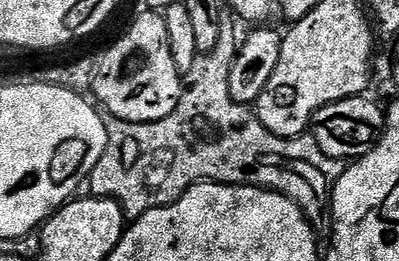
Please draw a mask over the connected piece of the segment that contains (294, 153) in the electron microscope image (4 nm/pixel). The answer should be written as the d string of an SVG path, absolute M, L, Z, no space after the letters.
M229 26L221 27L218 46L212 52L197 56L194 66L186 74L182 84L178 106L166 118L149 124L128 124L111 114L104 116L108 127L108 141L102 158L91 174L93 196L106 196L117 200L125 217L135 218L155 208L173 204L186 189L201 182L217 184L254 184L258 188L269 188L281 192L304 211L304 217L313 229L331 229L332 188L344 173L345 165L332 159L305 134L287 140L270 134L266 126L256 117L255 111L247 104L239 104L230 98L230 70L238 51L238 36Z

